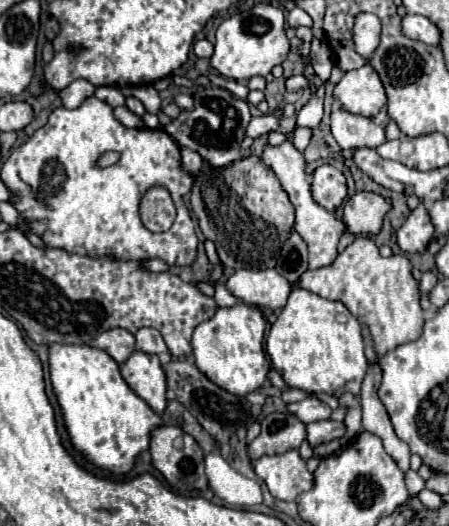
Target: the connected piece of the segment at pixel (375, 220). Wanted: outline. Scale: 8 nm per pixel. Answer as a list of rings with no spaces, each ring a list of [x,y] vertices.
[[[356,192],[346,198],[342,206],[342,224],[348,234],[378,234],[382,230],[382,218],[390,210],[390,204],[374,192]]]

